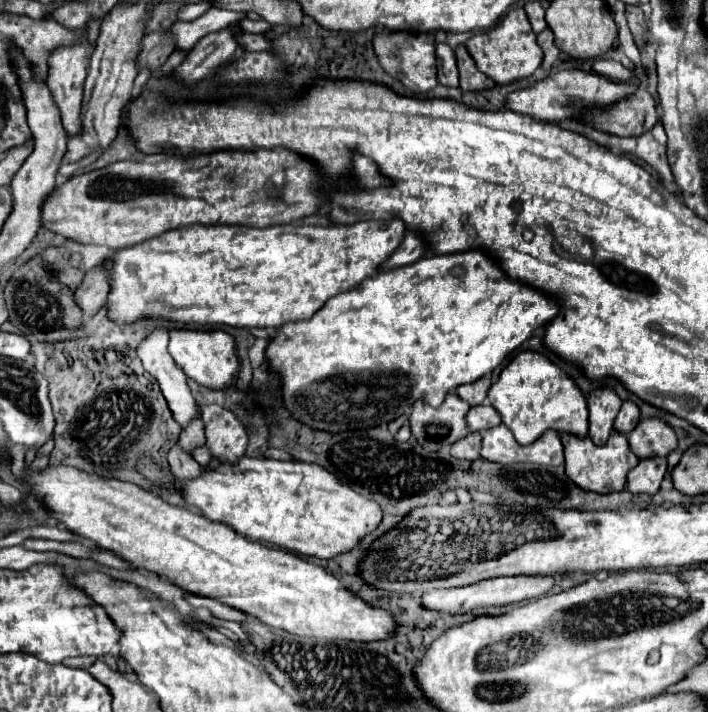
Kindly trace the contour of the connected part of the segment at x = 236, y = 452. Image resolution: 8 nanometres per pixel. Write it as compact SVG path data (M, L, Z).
M208 404L202 406L202 420L206 430L206 446L212 450L214 458L228 464L244 456L248 434L232 410L218 404Z

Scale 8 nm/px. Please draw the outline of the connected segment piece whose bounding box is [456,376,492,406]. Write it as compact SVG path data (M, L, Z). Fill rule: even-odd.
M484 376L482 380L476 380L474 384L464 384L462 388L456 388L456 394L462 400L466 400L470 406L478 406L478 404L484 404L490 384L492 384L490 376Z

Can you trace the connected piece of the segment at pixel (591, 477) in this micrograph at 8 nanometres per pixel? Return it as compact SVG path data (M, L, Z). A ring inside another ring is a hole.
M612 432L610 440L598 448L590 442L590 438L578 438L572 434L562 434L564 444L564 456L566 456L566 476L578 484L578 488L586 488L598 494L610 494L610 492L622 492L626 488L626 476L628 472L638 464L638 456L630 450L628 440L620 432Z

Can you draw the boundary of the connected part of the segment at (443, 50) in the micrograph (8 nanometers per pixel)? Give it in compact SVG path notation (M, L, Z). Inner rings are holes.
M442 42L436 46L436 58L438 58L438 82L442 86L458 86L458 68L454 50Z

